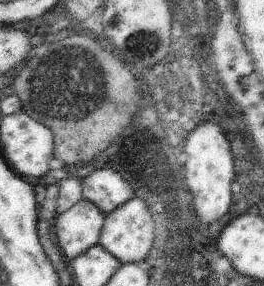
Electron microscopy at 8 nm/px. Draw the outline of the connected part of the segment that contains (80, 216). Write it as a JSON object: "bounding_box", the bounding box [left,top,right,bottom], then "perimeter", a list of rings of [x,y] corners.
{"bounding_box":[55,200,106,259],"perimeter":[[[79,200],[59,215],[55,233],[62,252],[75,259],[98,243],[106,214],[89,200]]]}

